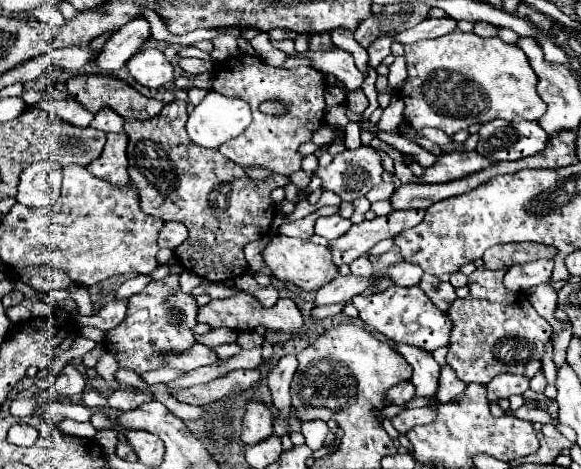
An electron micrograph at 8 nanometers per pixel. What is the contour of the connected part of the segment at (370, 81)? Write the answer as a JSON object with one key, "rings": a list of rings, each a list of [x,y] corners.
{"rings":[[[368,68],[368,78],[362,82],[362,90],[364,90],[364,94],[368,96],[369,106],[363,112],[363,117],[365,119],[369,119],[370,115],[378,108],[378,102],[376,102],[376,88],[374,88],[374,82],[376,82],[376,70],[372,70],[372,68]]]}

